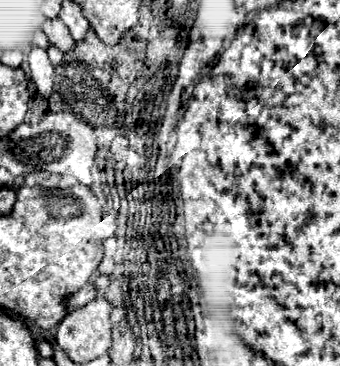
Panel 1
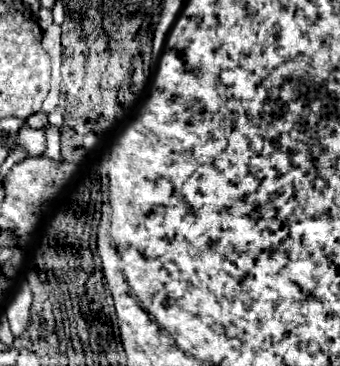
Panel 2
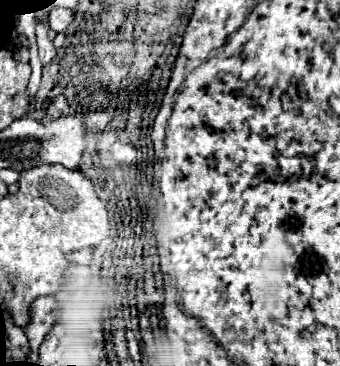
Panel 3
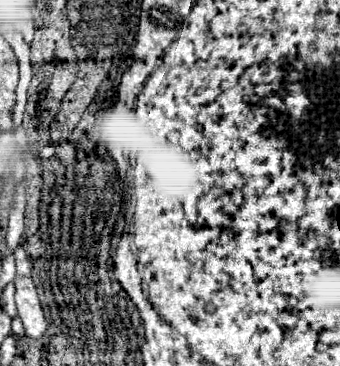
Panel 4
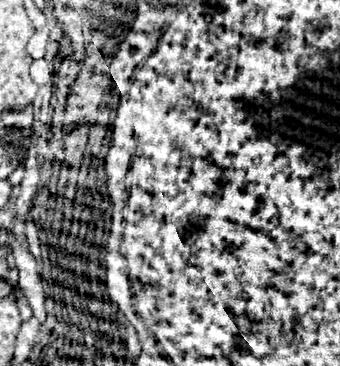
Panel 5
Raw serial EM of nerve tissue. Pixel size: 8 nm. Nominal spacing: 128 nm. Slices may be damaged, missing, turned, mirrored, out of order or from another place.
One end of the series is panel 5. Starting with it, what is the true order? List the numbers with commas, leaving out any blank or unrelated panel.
5, 4, 2, 3, 1

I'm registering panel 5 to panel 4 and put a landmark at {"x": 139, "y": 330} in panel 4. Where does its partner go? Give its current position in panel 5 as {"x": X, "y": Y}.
{"x": 142, "y": 355}

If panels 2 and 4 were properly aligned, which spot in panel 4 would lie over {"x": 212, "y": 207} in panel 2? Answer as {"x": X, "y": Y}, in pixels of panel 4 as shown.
{"x": 232, "y": 214}

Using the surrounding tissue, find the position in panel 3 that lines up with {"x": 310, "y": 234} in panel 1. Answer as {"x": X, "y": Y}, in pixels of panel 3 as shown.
{"x": 297, "y": 236}

